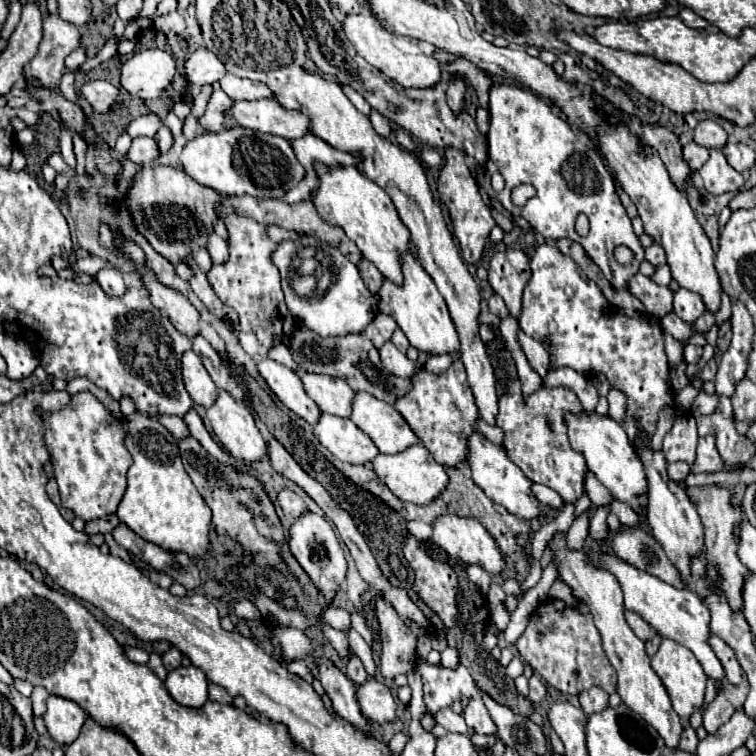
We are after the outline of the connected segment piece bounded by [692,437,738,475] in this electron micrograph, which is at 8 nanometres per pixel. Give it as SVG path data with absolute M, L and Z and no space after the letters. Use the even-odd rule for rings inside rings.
M702 437L698 443L698 455L692 465L692 475L698 473L730 473L738 469L728 469L718 451L714 449L714 437Z

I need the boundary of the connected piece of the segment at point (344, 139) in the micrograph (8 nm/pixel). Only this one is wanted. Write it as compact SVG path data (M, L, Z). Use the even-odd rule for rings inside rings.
M258 33L258 37L250 39L248 55L258 65L256 73L250 73L250 79L264 81L266 85L270 85L270 89L274 91L274 97L286 109L304 111L310 117L310 123L312 123L310 131L316 137L320 137L322 141L326 141L338 151L358 155L360 157L358 171L370 181L374 181L376 185L380 185L394 201L402 223L408 227L412 235L412 245L414 245L420 265L434 279L438 291L442 293L450 309L450 317L460 337L460 359L466 367L468 383L474 393L476 405L480 409L480 417L486 423L494 425L494 419L498 413L498 393L496 393L494 367L490 363L486 345L482 343L478 335L478 329L480 329L478 315L480 315L480 301L482 301L480 291L456 247L454 235L448 229L448 223L442 215L440 205L434 201L434 195L428 187L422 165L408 151L400 149L400 145L392 143L386 137L380 137L374 131L370 119L364 113L360 113L350 103L350 99L342 93L340 85L332 81L324 81L322 77L310 75L302 69L306 61L306 43L302 41L302 33L298 33L298 39L296 39L296 33ZM260 41L264 41L264 45L260 45ZM266 67L276 67L276 69L266 71Z

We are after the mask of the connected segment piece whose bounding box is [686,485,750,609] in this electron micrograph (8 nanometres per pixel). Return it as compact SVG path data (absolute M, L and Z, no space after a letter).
M694 485L686 489L690 501L694 503L702 525L704 525L704 533L706 533L706 553L710 553L710 561L714 561L720 569L720 573L724 575L722 581L722 589L726 589L726 597L730 597L730 605L734 605L734 609L742 609L742 581L746 577L746 573L750 573L736 555L736 541L734 541L734 527L740 525L744 511L742 507L734 507L730 503L734 491L730 487L720 487L720 485Z

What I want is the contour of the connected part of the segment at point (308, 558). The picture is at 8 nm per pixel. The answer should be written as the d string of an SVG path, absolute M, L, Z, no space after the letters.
M308 511L308 513L300 515L290 525L288 545L290 545L292 555L298 559L298 563L308 573L308 577L314 581L314 585L322 591L322 595L334 597L342 579L344 579L344 575L346 575L346 559L344 559L344 551L340 547L340 541L334 535L332 525L324 517Z

